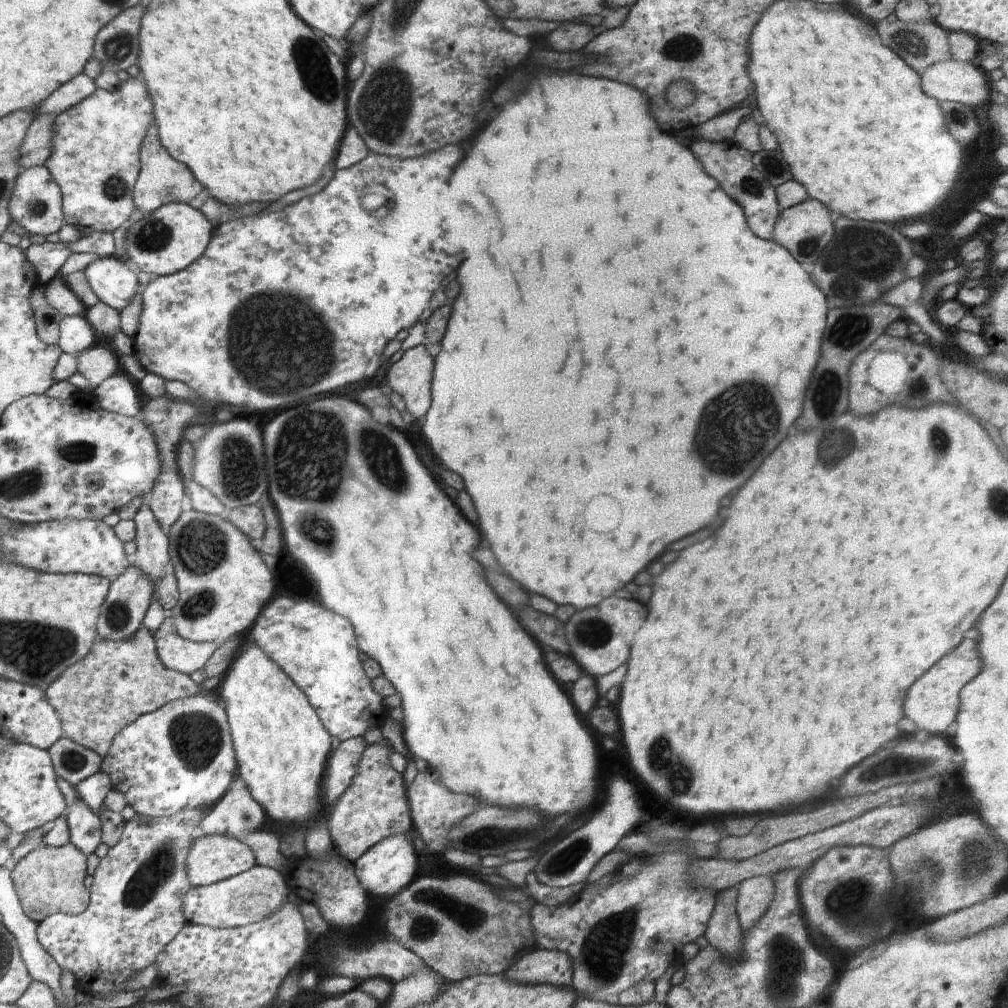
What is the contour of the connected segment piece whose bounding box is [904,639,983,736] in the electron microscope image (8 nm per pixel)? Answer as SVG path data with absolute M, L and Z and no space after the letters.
M963 639L950 654L938 660L928 672L924 672L908 690L904 712L908 719L930 736L945 736L946 729L955 722L960 710L960 692L983 669L978 642Z

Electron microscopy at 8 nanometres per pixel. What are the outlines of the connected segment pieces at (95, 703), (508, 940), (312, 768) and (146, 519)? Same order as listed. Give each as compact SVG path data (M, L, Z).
M141 628L130 640L114 642L97 639L89 655L80 663L70 667L44 692L49 704L60 714L64 736L104 757L109 755L113 740L130 724L135 723L147 713L155 712L164 704L202 693L202 686L192 681L189 675L166 668L158 659L152 634L148 629Z
M466 874L445 878L436 875L419 875L409 886L393 895L384 907L386 928L395 940L420 956L431 970L445 981L458 982L476 974L503 975L524 954L537 947L529 914L524 914L518 904L502 900L486 882Z
M247 636L235 653L230 667L222 675L220 685L220 700L226 704L225 712L236 754L238 774L246 782L252 798L272 820L306 828L314 818L320 818L318 812L322 808L326 812L329 809L322 804L321 784L332 752L332 738L310 705L306 694L294 684L294 680L290 680L290 676L280 668L274 658L266 656L266 652L262 652L262 648Z
M148 503L138 510L133 522L136 524L136 553L132 556L132 564L150 576L150 580L160 580L167 570L164 566L171 564L168 534L154 518Z

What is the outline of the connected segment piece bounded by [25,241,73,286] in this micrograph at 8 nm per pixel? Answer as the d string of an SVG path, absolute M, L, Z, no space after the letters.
M58 242L30 244L25 250L26 258L34 264L38 272L39 283L47 286L56 276L60 266L73 254L68 245Z

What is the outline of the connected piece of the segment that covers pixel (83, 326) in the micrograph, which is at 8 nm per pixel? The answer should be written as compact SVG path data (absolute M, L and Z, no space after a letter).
M84 315L63 316L60 320L58 345L63 352L75 356L94 345L94 330Z

